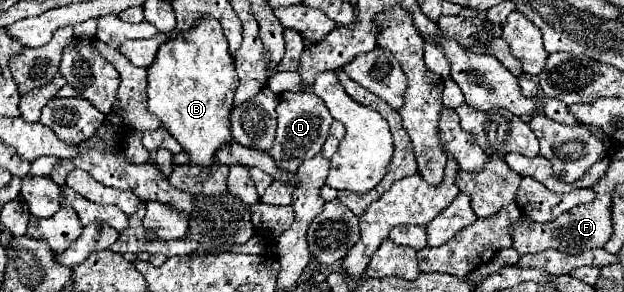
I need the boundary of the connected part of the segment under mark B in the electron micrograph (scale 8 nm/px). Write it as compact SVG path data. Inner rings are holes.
M205 16L197 20L191 30L171 36L159 46L147 72L149 110L159 116L163 126L177 138L183 150L191 154L191 164L211 166L215 160L213 154L231 142L229 114L239 86L221 24L215 18Z

